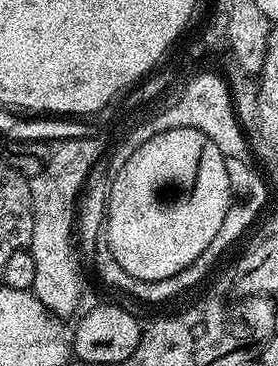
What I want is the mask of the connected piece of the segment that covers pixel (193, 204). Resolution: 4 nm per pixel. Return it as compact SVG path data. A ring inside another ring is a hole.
M173 128L172 131L161 132L157 136L153 136L153 140L141 144L141 148L137 148L133 152L133 156L129 156L129 160L125 160L122 168L114 171L112 190L107 202L105 223L107 244L117 262L121 264L121 267L129 276L133 276L139 281L165 280L169 276L175 276L182 269L188 268L197 256L205 252L205 248L212 243L213 236L216 236L217 232L220 231L221 224L224 223L225 214L229 211L231 203L232 197L229 177L226 172L226 158L217 148L217 144L213 144L213 140L209 140L209 136L197 132L197 128Z

